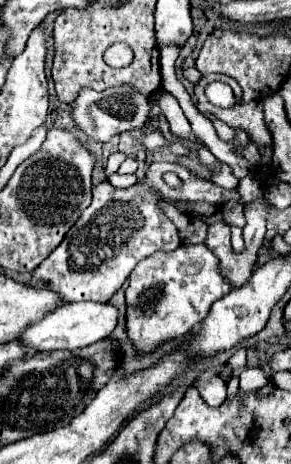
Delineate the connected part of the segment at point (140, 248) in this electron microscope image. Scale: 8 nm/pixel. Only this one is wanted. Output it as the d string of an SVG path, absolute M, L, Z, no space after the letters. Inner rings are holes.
M154 162L146 172L144 184L134 184L128 190L116 190L112 184L104 182L92 190L92 204L82 212L74 228L68 230L68 236L64 236L56 252L42 260L42 264L34 270L28 286L56 292L60 296L60 306L82 300L108 302L112 294L120 290L120 286L140 260L152 256L152 252L158 250L176 250L182 244L176 226L158 208L156 194L152 190L158 190L170 202L208 200L212 204L224 204L226 200L240 198L238 190L224 190L212 182L196 178L188 168L174 162ZM166 172L174 172L182 180L182 186L166 186L166 182L162 180Z

